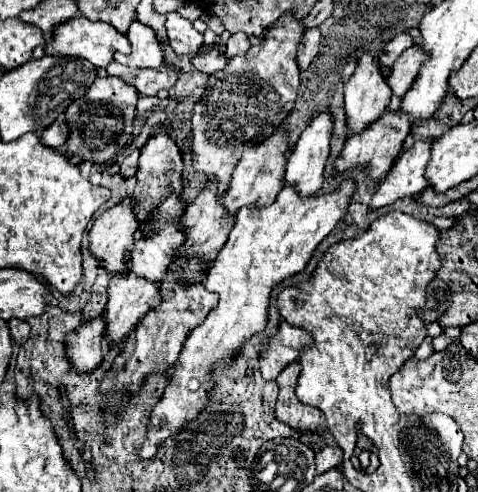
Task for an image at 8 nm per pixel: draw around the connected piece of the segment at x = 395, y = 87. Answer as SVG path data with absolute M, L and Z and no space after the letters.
M413 45L411 49L407 49L391 67L391 73L389 77L385 79L387 85L391 87L393 95L397 97L403 97L407 93L407 89L411 87L419 67L423 65L423 59L427 59L427 55L417 47Z

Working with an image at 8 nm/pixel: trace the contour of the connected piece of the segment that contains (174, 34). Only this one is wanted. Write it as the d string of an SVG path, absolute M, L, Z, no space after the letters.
M169 13L167 15L165 29L167 29L169 47L177 55L191 55L191 53L199 51L199 47L203 45L203 35L197 33L193 29L191 21L183 19L179 13Z

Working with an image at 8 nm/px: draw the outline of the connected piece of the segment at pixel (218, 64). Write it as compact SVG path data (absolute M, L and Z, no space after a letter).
M213 43L209 49L203 49L201 53L197 53L197 55L193 57L193 67L199 69L201 73L211 75L211 73L223 69L223 67L227 65L227 61L229 61L229 59L225 57L225 53L219 51L219 45Z

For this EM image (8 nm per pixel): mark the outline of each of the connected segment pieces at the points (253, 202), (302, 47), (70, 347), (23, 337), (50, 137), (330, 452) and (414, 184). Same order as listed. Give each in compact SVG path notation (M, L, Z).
M281 131L271 135L261 145L255 145L243 151L243 157L239 165L235 167L229 189L223 197L223 209L227 211L229 217L235 217L241 207L267 207L275 201L279 189L283 189L283 173L285 173L287 155L289 155L289 149L287 149L285 135Z
M309 29L309 31L303 35L303 39L301 39L299 47L297 47L297 65L299 65L301 71L307 69L309 63L311 63L311 61L315 59L315 55L319 53L319 43L321 43L321 33L319 33L319 29Z
M103 317L81 323L73 333L65 337L67 361L77 373L91 373L103 361Z
M11 319L7 325L9 325L9 331L11 331L13 341L17 345L23 345L27 341L27 337L29 337L29 331L31 331L29 323L27 321L21 321L21 319Z
M53 123L51 127L47 127L47 129L41 133L41 143L43 143L45 147L57 149L57 147L65 145L67 137L69 137L67 123Z
M325 447L321 449L317 455L315 455L315 461L317 461L317 473L325 473L333 467L339 467L341 465L341 459L343 459L343 451L341 447Z
M431 141L415 143L409 151L405 151L395 161L395 165L385 175L385 179L379 183L369 203L371 211L391 205L403 197L415 197L427 187L427 179L423 177L423 173L429 163L429 149L431 149Z

